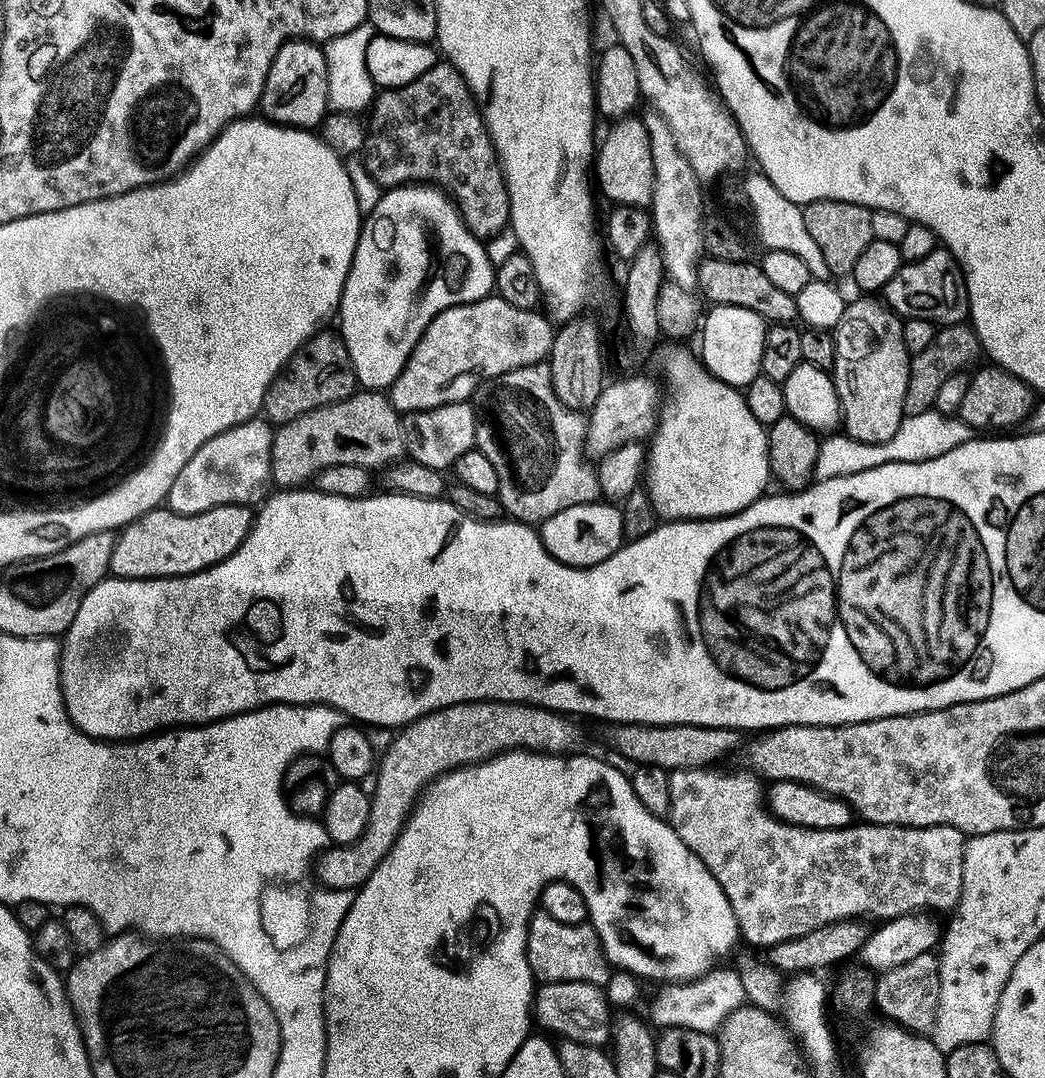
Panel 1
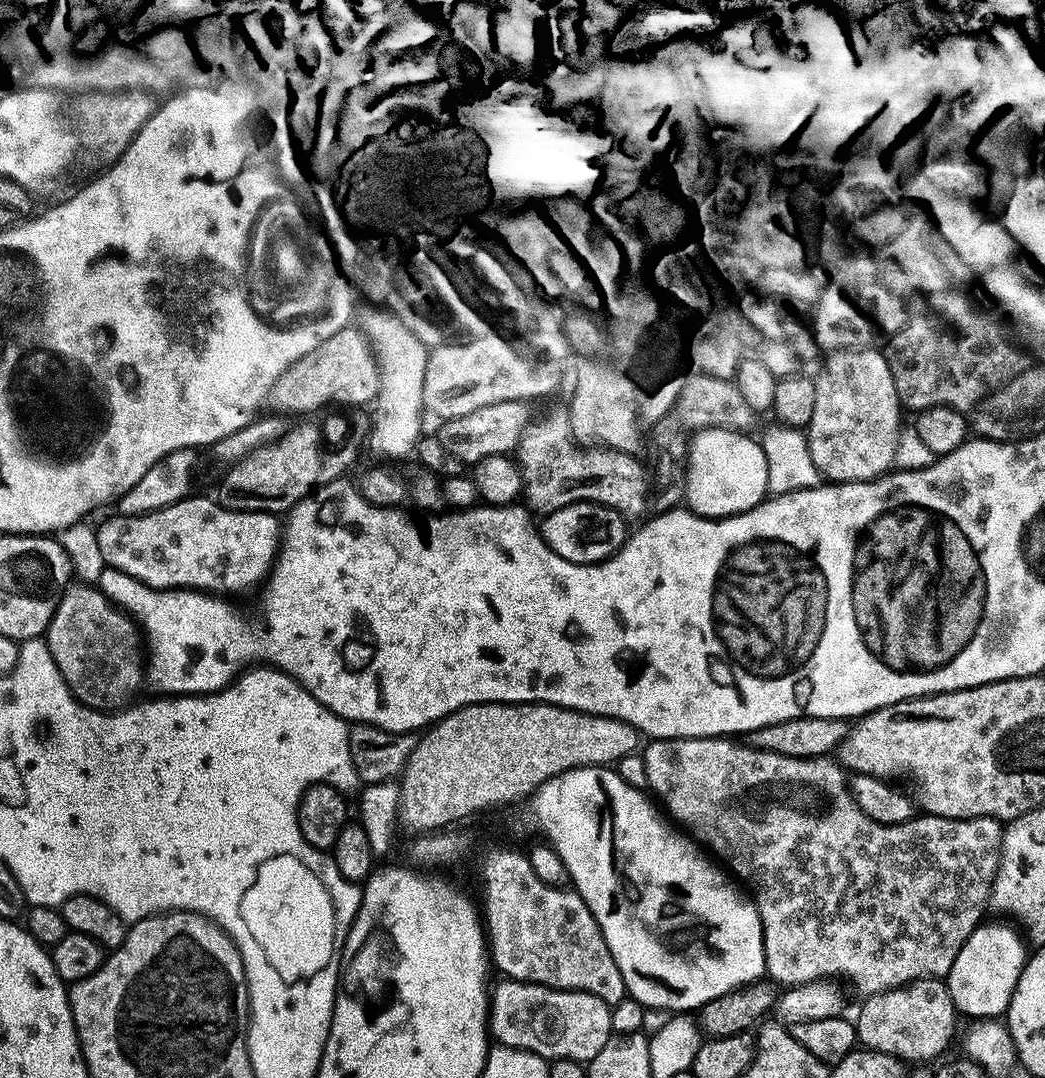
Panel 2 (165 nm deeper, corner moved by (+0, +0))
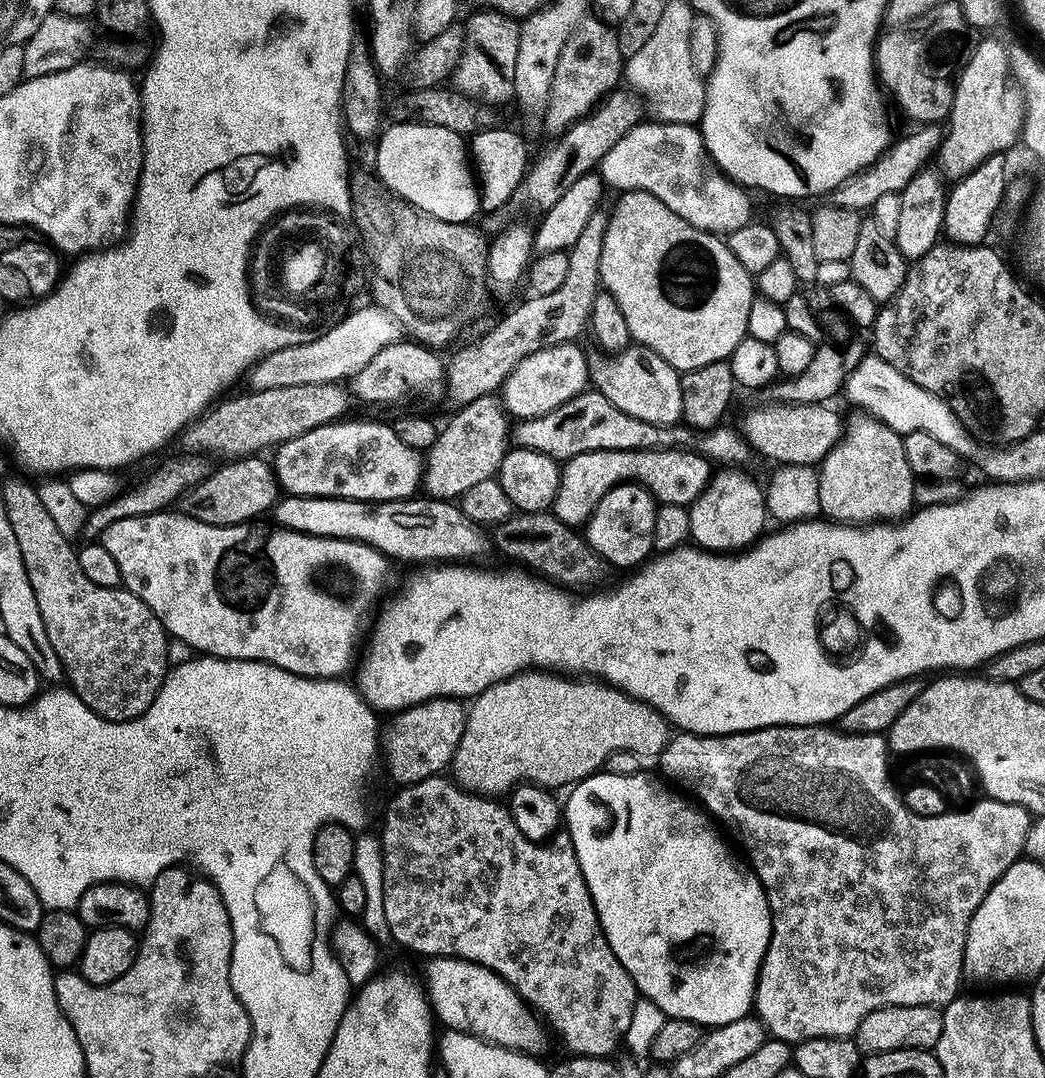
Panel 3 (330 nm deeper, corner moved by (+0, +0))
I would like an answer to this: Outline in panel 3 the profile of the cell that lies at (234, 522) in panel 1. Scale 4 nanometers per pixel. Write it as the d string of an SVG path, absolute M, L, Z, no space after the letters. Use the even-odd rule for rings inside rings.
M165 510L149 516L122 518L110 526L106 526L102 543L118 564L118 570L121 571L121 585L133 592L142 602L146 602L146 606L150 606L152 613L163 622L164 630L169 637L176 639L177 636L182 643L197 648L197 653L217 656L223 660L260 660L264 664L273 664L299 676L343 677L345 675L343 672L348 667L350 667L349 669L353 667L352 655L356 652L356 640L362 639L363 636L365 639L370 617L377 607L376 599L384 592L384 575L388 572L389 557L385 556L379 548L374 548L363 540L341 538L340 536L308 536L304 532L291 532L289 528L271 527L263 528L260 522L207 524L179 510Z

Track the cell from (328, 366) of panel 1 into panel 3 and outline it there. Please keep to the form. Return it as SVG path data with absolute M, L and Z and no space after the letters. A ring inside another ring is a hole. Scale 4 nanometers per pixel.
M401 338L396 343L378 350L362 370L351 377L350 392L353 397L365 400L368 404L396 404L407 396L420 396L423 392L441 391L446 380L446 364L439 360L433 349L413 342L408 338Z

